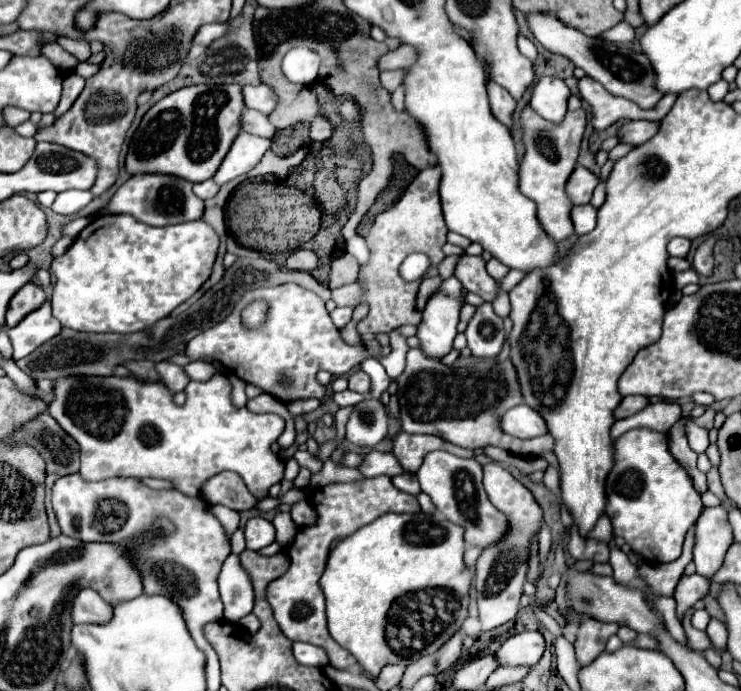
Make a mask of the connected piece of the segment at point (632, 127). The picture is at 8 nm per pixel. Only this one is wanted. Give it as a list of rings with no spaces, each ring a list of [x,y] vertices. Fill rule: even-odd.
[[[638,120],[638,122],[628,122],[620,128],[618,138],[622,142],[640,146],[644,142],[648,142],[660,128],[660,122],[648,122],[648,120]]]

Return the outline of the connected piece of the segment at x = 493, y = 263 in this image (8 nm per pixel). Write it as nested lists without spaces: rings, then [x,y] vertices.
[[[488,260],[486,262],[486,270],[488,270],[488,274],[494,278],[494,280],[502,280],[506,274],[508,274],[508,266],[504,266],[502,262],[498,262],[498,260]]]

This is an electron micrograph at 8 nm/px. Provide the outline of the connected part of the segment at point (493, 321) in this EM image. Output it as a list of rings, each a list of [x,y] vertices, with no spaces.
[[[486,302],[476,308],[476,314],[472,316],[464,334],[468,340],[468,348],[478,358],[498,356],[506,336],[502,318],[496,316],[492,304],[486,304]]]

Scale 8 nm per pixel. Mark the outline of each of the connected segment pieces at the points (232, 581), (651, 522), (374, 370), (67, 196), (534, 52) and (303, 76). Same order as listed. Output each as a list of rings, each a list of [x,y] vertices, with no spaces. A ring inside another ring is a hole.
[[[230,554],[224,560],[218,576],[218,586],[224,602],[224,620],[236,624],[240,618],[252,612],[254,588],[250,576],[238,560],[238,554]]]
[[[630,430],[616,440],[616,466],[608,476],[608,508],[614,534],[622,536],[646,562],[674,562],[682,554],[688,528],[702,512],[700,494],[668,450],[662,432]]]
[[[369,358],[360,368],[370,376],[370,394],[368,396],[374,398],[374,400],[380,400],[382,394],[390,386],[390,376],[386,374],[384,366],[375,358]]]
[[[66,190],[60,192],[52,204],[52,210],[58,214],[76,214],[78,210],[82,210],[86,204],[90,204],[94,200],[92,192],[84,192],[84,190]]]
[[[519,35],[517,38],[517,45],[520,52],[534,62],[538,57],[538,50],[535,44],[523,35]]]
[[[292,50],[292,52],[288,54],[288,58],[284,60],[284,66],[282,66],[284,74],[286,74],[292,82],[312,84],[312,82],[316,80],[316,76],[318,76],[318,64],[320,64],[318,56],[312,54],[312,52],[308,52],[308,54],[306,54],[308,60],[306,60],[306,56],[300,56],[300,58],[298,58],[296,54],[298,54],[298,50]]]

